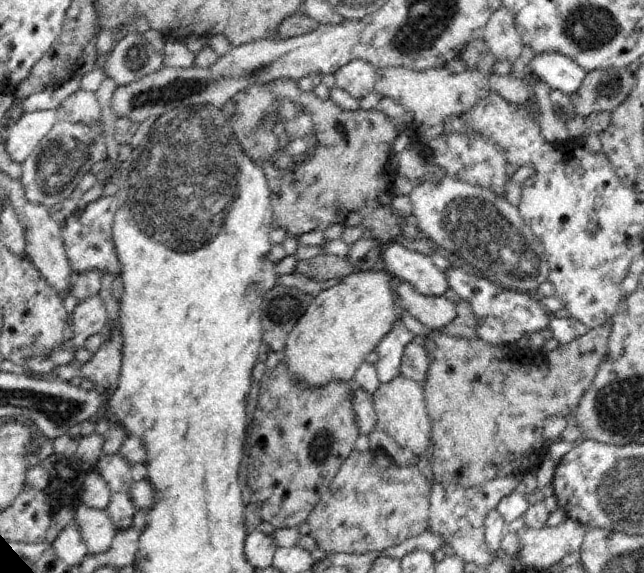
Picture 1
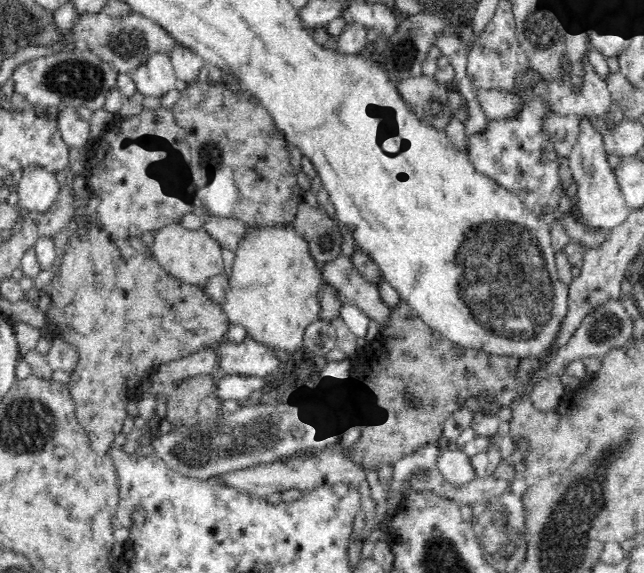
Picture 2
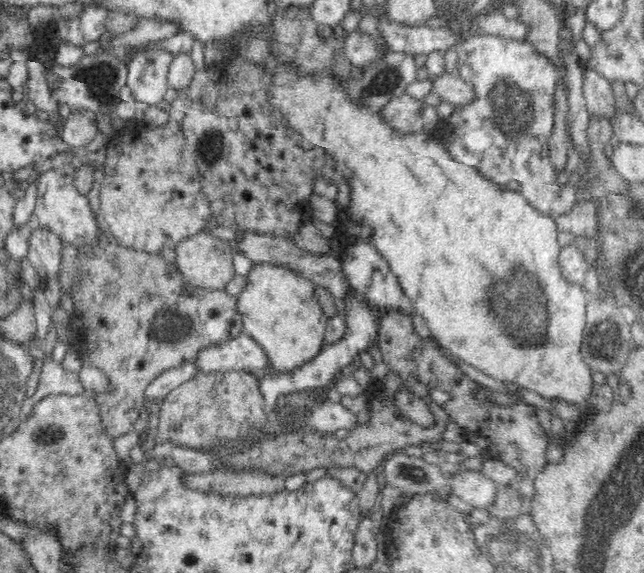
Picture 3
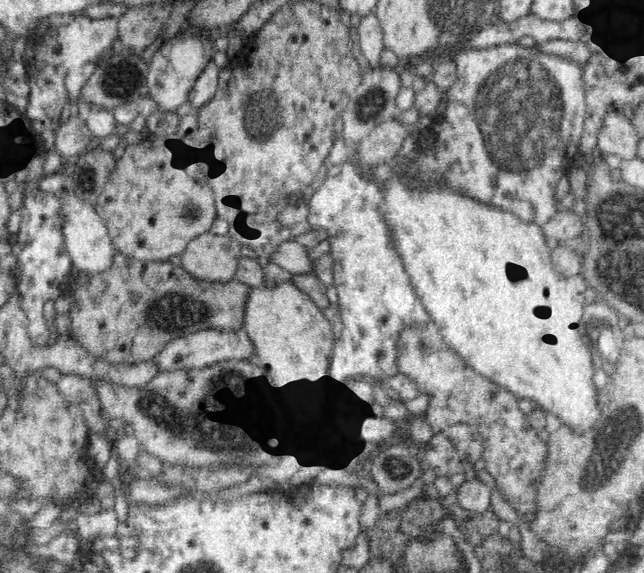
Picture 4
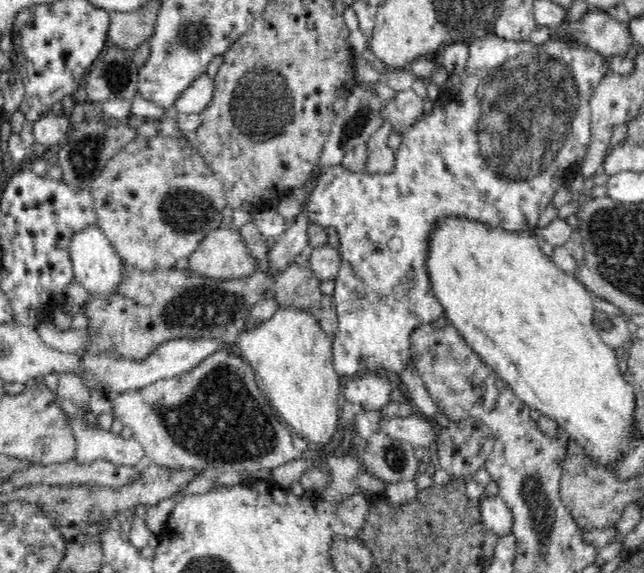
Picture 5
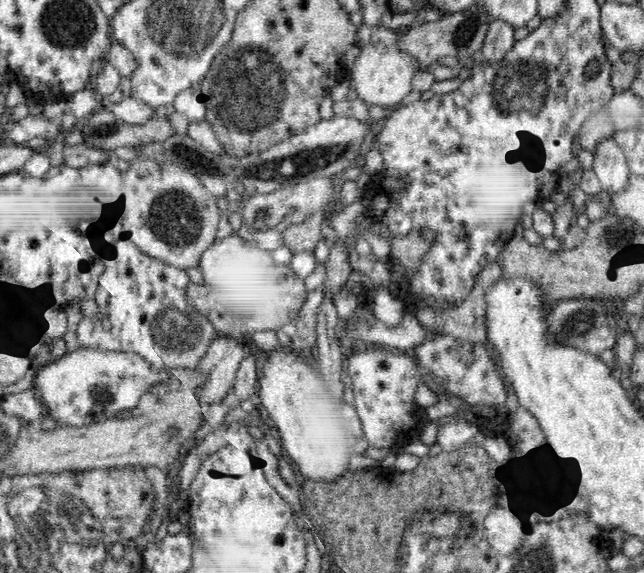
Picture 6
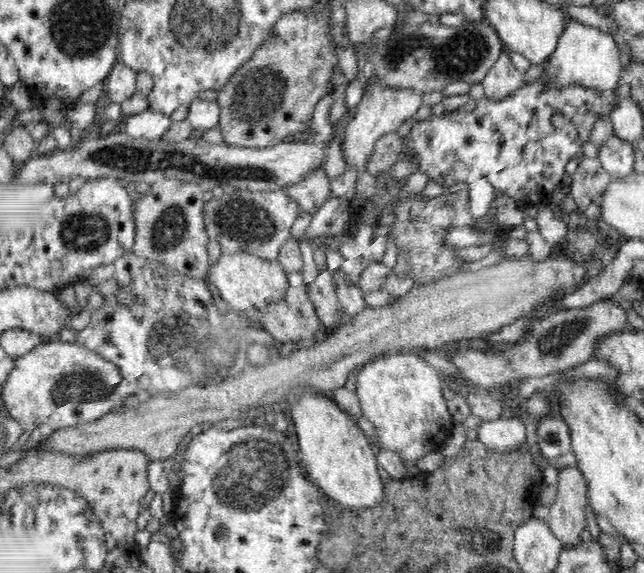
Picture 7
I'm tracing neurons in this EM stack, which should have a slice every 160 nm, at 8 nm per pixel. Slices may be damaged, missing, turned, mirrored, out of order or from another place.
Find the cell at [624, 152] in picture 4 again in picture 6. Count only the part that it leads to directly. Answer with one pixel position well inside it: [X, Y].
[643, 149]

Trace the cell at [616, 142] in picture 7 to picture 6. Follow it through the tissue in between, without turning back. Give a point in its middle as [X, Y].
[610, 164]

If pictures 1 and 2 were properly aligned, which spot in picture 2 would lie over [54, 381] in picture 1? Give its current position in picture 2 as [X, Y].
[448, 35]

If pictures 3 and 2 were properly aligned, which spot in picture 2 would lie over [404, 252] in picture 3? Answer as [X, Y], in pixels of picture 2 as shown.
[398, 248]

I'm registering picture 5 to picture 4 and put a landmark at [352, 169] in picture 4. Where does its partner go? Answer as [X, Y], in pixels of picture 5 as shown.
[355, 159]

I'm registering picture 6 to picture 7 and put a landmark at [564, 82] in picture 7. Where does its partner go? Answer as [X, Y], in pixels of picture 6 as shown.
[561, 63]

